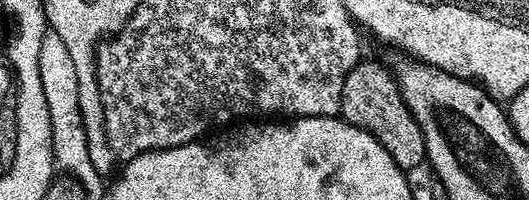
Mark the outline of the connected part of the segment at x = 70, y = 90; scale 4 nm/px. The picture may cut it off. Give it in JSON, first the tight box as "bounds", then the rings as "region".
{"bounds":[38,30,94,181],"region":[[[47,30],[38,51],[38,66],[52,122],[52,145],[55,164],[67,174],[86,181],[94,171],[88,135],[80,105],[80,77],[75,54],[65,48],[54,31]]]}

